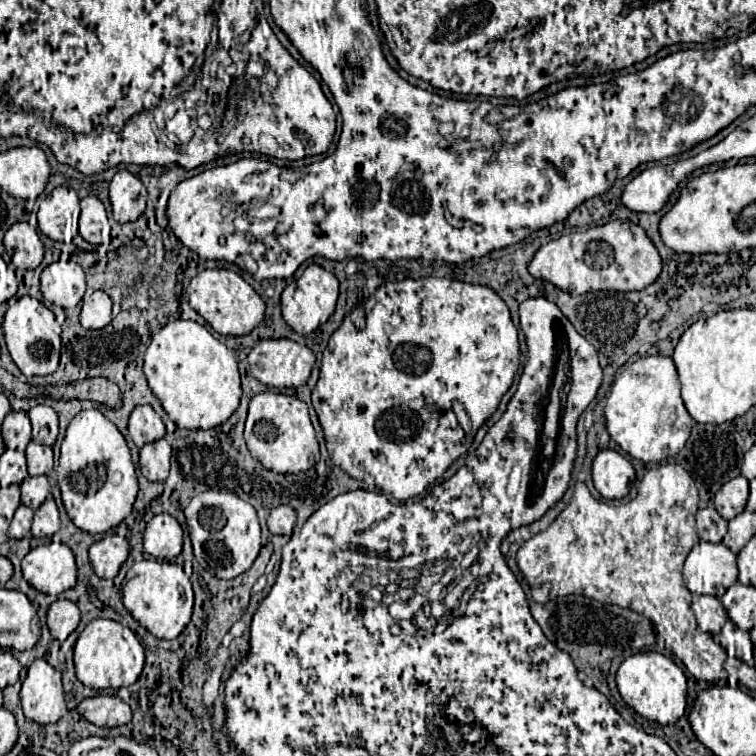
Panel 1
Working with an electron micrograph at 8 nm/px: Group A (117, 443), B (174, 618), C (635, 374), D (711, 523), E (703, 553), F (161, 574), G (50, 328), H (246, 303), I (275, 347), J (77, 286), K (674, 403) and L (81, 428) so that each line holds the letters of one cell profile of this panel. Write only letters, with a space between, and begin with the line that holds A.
A L
B F
C K
D
E
G
H
I
J

